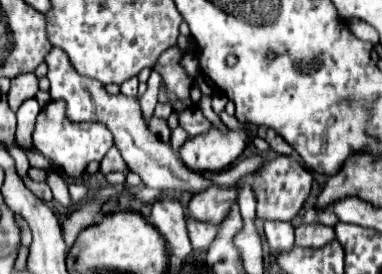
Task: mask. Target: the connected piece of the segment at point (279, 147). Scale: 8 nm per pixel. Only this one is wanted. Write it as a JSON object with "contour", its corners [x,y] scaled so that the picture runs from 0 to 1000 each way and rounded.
{"contour":[[[681,460],[681,467],[675,467],[675,496],[691,504],[723,562],[764,562],[764,555],[770,555],[764,533],[759,533],[738,496],[728,496],[717,474],[707,474],[707,467],[696,467],[696,460]]]}

